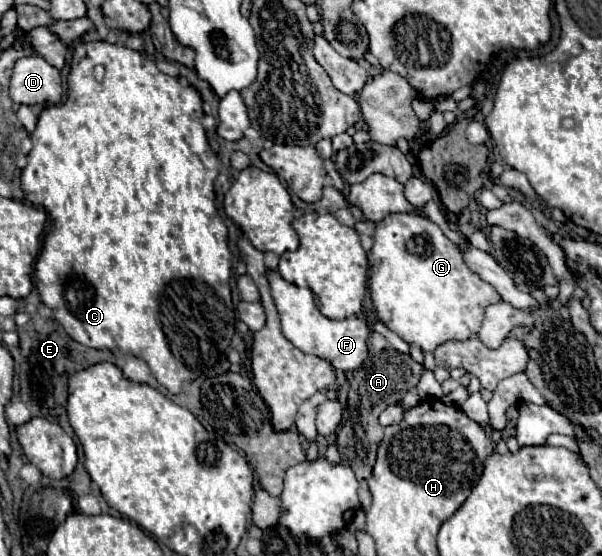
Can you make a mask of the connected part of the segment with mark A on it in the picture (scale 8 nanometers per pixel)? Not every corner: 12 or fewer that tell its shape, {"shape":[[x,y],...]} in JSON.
{"shape":[[391,347],[353,371],[337,433],[363,509],[383,439],[379,415],[411,391],[423,363]]}

